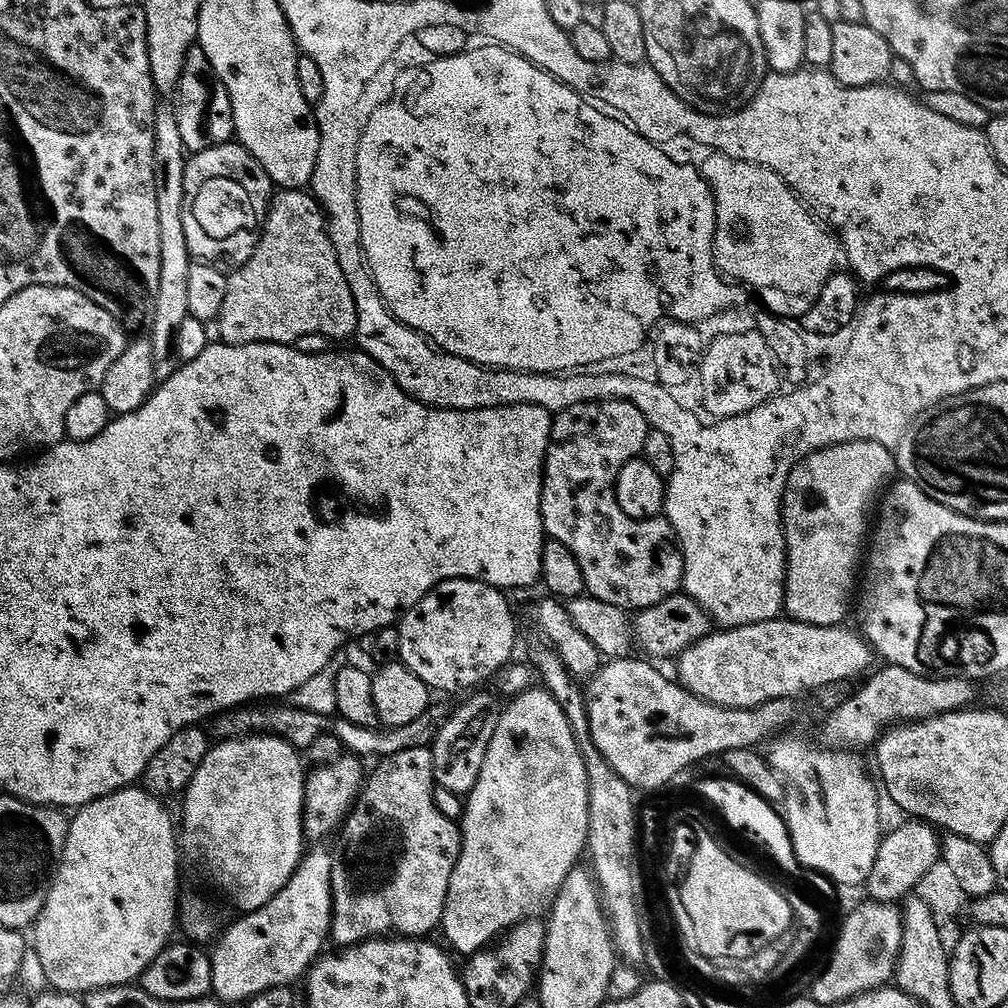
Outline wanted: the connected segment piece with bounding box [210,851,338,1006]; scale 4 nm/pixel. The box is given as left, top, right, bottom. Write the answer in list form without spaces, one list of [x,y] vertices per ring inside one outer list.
[[[309,851],[287,886],[269,904],[257,912],[241,915],[241,920],[224,937],[219,937],[220,945],[210,956],[213,970],[211,995],[216,1000],[225,1006],[244,1004],[264,991],[283,988],[291,985],[291,980],[303,981],[307,977],[312,965],[321,959],[324,943],[327,945],[332,935],[332,872],[337,867],[337,861],[330,853]]]

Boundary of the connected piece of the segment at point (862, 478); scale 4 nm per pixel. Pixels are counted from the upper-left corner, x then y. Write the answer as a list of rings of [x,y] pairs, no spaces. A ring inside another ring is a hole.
[[[865,440],[812,453],[792,471],[784,491],[784,541],[788,547],[784,612],[791,619],[835,628],[836,620],[853,611],[874,509],[897,476],[893,449]],[[836,488],[844,488],[838,498],[834,498]]]

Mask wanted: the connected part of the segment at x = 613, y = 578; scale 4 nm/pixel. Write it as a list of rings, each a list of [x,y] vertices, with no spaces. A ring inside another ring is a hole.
[[[601,400],[599,402],[585,402],[575,404],[572,408],[559,413],[552,421],[552,441],[548,447],[548,461],[544,464],[544,489],[542,490],[542,518],[544,519],[545,533],[553,541],[561,543],[570,550],[570,554],[577,559],[581,568],[582,578],[585,579],[587,595],[598,598],[602,602],[610,602],[610,606],[618,606],[625,610],[639,610],[649,608],[666,598],[677,595],[684,586],[684,555],[680,552],[680,545],[676,538],[676,532],[667,522],[641,522],[630,518],[618,506],[616,497],[616,483],[622,466],[626,466],[631,460],[637,459],[643,453],[644,443],[648,437],[650,425],[648,418],[628,400]]]

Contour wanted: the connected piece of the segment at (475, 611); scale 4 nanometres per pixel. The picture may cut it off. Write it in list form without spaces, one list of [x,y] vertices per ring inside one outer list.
[[[447,580],[437,586],[422,602],[405,612],[399,625],[400,656],[399,663],[404,664],[430,690],[456,692],[459,688],[472,688],[475,684],[484,684],[491,676],[498,677],[509,667],[508,659],[516,648],[516,620],[512,617],[512,608],[503,591],[492,588],[477,580]]]

